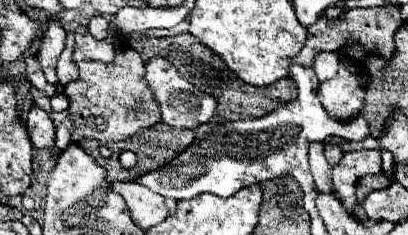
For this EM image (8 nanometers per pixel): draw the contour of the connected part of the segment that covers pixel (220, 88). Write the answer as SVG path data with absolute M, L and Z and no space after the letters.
M189 32L179 34L179 36L165 36L165 38L127 38L127 36L123 36L123 44L127 48L135 48L135 52L139 52L143 64L147 64L147 60L153 60L153 56L163 56L165 60L169 60L183 78L187 78L195 88L207 92L209 96L213 96L219 102L217 114L227 120L253 120L259 116L267 116L277 106L281 106L283 102L291 102L293 96L297 96L297 84L293 78L283 78L283 80L277 80L263 88L245 84L223 64L221 56L213 54L209 48L199 44L199 40L195 40Z

